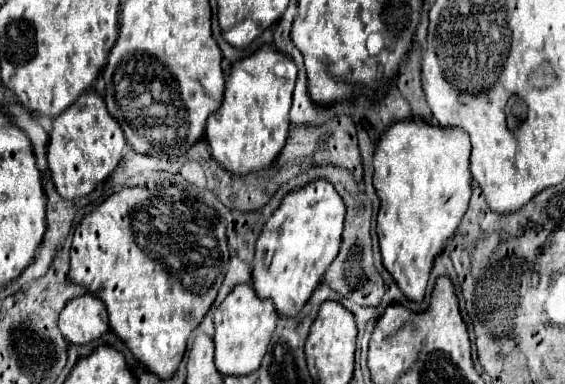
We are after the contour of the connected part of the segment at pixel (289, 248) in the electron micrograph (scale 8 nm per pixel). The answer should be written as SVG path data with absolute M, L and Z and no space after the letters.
M316 180L288 194L268 218L254 258L254 290L276 304L280 316L296 316L322 282L328 266L338 256L344 230L344 202L330 182Z

